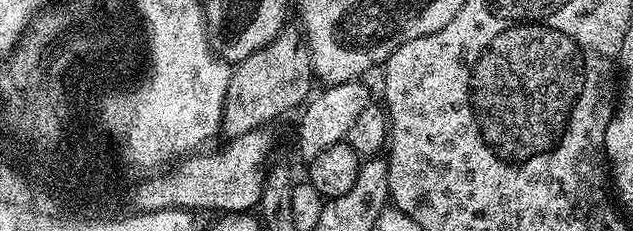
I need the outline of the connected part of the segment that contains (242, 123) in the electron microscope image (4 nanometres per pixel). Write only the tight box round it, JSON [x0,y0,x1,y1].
[223,27,313,139]

